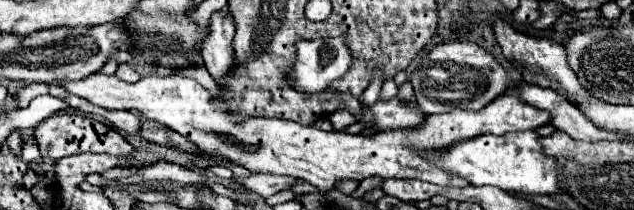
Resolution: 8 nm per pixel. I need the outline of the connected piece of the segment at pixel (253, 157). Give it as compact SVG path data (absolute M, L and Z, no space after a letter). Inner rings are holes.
M90 74L80 80L58 82L68 92L90 100L96 106L112 110L140 110L150 120L156 120L198 146L202 152L218 152L230 158L232 164L240 164L258 174L288 174L314 184L320 194L326 194L338 180L364 180L372 176L380 178L416 178L440 186L466 186L468 180L450 176L440 168L434 168L426 156L418 152L438 152L438 148L450 148L458 140L468 140L482 134L506 134L516 130L536 130L548 124L550 116L544 110L528 106L514 94L502 94L494 104L478 112L448 112L426 116L418 128L406 128L406 132L376 132L372 134L348 134L348 132L324 132L314 126L300 126L290 120L274 118L248 118L242 124L234 122L234 114L224 112L192 78L182 76L146 76L134 84L118 80L116 76ZM414 148L420 148L414 152Z

